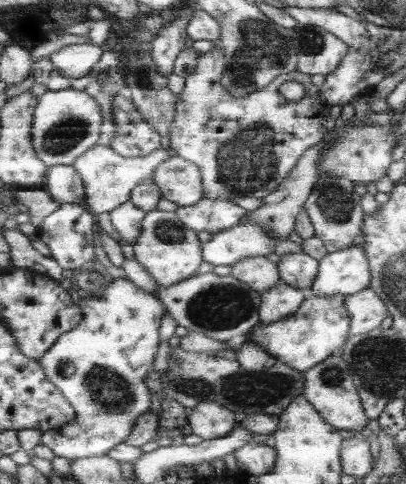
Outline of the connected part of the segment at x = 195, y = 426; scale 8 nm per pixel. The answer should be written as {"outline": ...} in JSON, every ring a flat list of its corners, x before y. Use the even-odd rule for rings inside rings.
{"outline":[[203,402,189,410,191,431,204,440,228,435,238,423,239,415,221,403]]}

